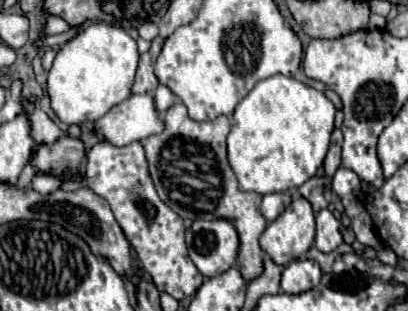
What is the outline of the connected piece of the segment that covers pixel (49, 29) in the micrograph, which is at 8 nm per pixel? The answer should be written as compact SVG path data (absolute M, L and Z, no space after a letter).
M50 17L50 21L46 23L46 33L48 35L56 35L56 33L64 33L68 31L70 25L62 19L62 17Z

